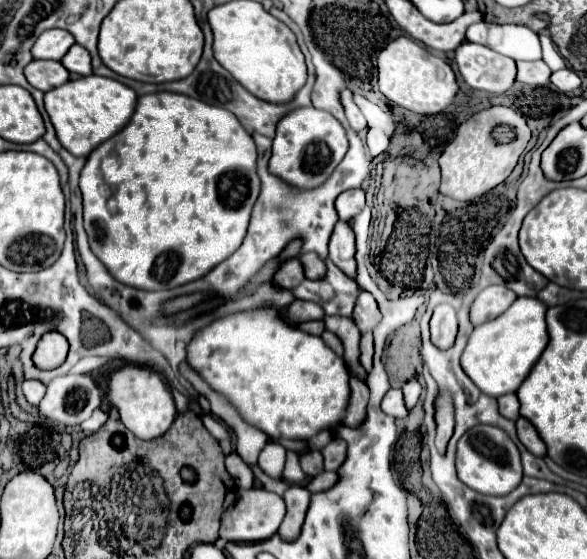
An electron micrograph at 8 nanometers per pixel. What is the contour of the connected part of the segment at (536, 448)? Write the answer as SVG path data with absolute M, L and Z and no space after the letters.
M518 419L516 421L516 431L518 431L518 439L522 441L522 445L532 453L532 455L538 455L538 457L544 457L546 455L546 445L542 443L540 435L536 433L534 425L528 421L528 419Z

